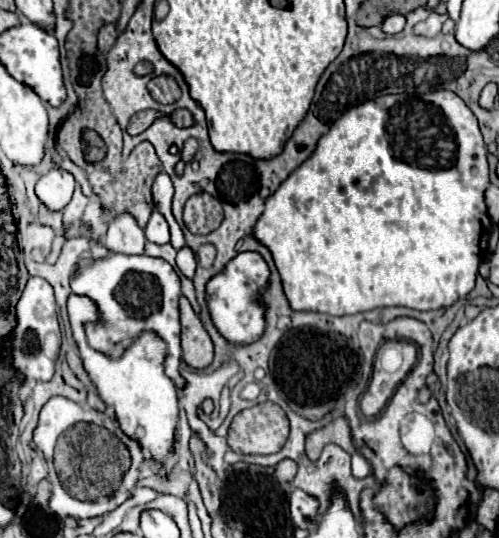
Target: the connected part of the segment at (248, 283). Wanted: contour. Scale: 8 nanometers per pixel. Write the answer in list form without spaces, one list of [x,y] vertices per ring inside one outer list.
[[[238,252],[216,276],[206,284],[206,304],[218,332],[234,346],[246,346],[262,338],[266,332],[266,308],[262,292],[270,284],[270,268],[258,252]]]

